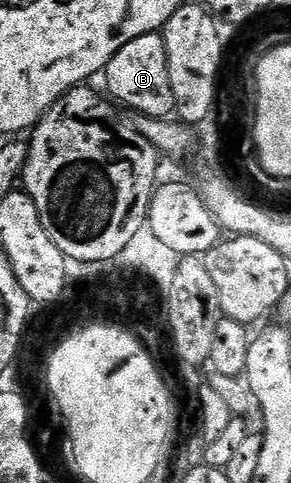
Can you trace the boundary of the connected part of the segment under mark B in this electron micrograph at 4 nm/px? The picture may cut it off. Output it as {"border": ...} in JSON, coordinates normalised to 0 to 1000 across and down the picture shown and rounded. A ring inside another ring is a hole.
{"border":[[[553,70],[485,72],[467,77],[467,85],[440,85],[440,93],[416,97],[378,122],[357,161],[361,186],[423,224],[450,222],[474,238],[505,238],[515,246],[570,246],[601,228],[591,170],[581,166],[577,110]]]}

